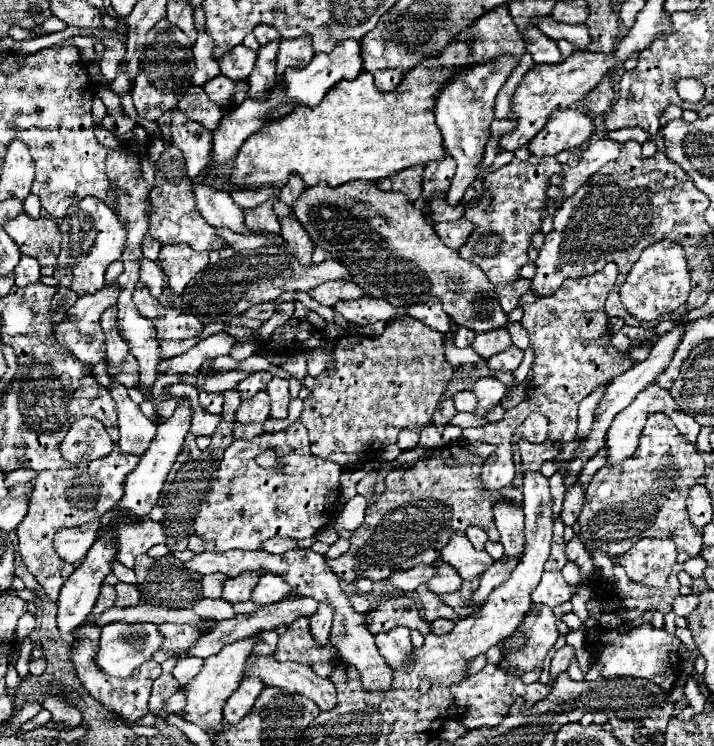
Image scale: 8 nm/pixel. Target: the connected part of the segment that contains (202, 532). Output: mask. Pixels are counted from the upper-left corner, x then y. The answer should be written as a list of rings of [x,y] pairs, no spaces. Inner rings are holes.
[[[295,421],[285,431],[279,433],[263,433],[253,439],[233,441],[233,445],[225,451],[217,477],[211,485],[211,491],[207,493],[205,501],[195,513],[195,533],[215,543],[215,551],[229,551],[229,549],[243,549],[243,551],[255,551],[259,545],[269,537],[293,537],[293,539],[305,539],[313,537],[319,529],[327,527],[335,515],[337,501],[339,501],[339,475],[341,465],[335,465],[333,461],[319,459],[311,455],[309,441],[307,441],[307,429],[301,421]],[[273,449],[277,457],[283,461],[283,469],[263,469],[255,463],[255,457],[259,457],[263,451]]]

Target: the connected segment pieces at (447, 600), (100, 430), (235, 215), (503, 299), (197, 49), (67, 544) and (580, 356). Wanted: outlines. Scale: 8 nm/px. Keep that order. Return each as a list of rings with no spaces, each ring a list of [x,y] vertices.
[[[475,577],[473,581],[463,581],[463,585],[461,585],[459,591],[449,593],[449,595],[441,595],[441,601],[447,607],[455,609],[461,619],[465,619],[465,617],[469,617],[469,615],[475,613],[475,609],[471,609],[471,597],[473,597],[473,593],[475,593],[477,587],[479,587],[479,577]]]
[[[83,417],[71,425],[67,431],[61,453],[71,463],[93,461],[97,457],[105,457],[113,451],[113,441],[99,419]]]
[[[193,185],[193,195],[195,195],[195,201],[197,201],[197,209],[203,213],[203,219],[209,225],[227,227],[227,229],[241,233],[241,235],[259,233],[259,235],[269,237],[269,241],[273,241],[275,245],[289,249],[287,241],[277,233],[247,229],[245,223],[243,223],[243,209],[239,205],[235,205],[235,201],[231,199],[231,195],[227,191],[217,189],[215,185]]]
[[[517,279],[511,285],[499,285],[499,287],[495,287],[495,295],[497,295],[499,303],[503,305],[503,311],[509,313],[511,309],[515,309],[519,305],[521,295],[525,295],[529,291],[529,287],[531,287],[529,279]]]
[[[199,33],[197,43],[193,45],[193,63],[195,63],[195,73],[191,77],[193,85],[205,85],[207,81],[219,75],[219,65],[211,57],[211,47],[213,47],[211,37],[207,37],[207,33]]]
[[[93,519],[81,527],[61,529],[55,537],[55,551],[67,563],[75,563],[87,555],[87,551],[95,543],[95,537],[99,537],[101,529],[103,529],[101,519]]]
[[[607,263],[603,271],[593,273],[583,279],[567,279],[551,297],[537,299],[535,303],[523,305],[521,325],[529,333],[529,341],[535,353],[533,361],[533,379],[527,387],[527,397],[513,409],[511,421],[513,425],[521,425],[533,411],[545,415],[549,419],[549,433],[545,443],[535,445],[521,441],[519,451],[523,457],[521,475],[539,471],[545,461],[553,461],[561,451],[553,449],[555,441],[567,445],[575,439],[577,431],[577,407],[579,403],[591,395],[597,387],[607,385],[613,377],[625,373],[633,367],[629,351],[619,351],[611,345],[611,331],[607,325],[605,299],[615,285],[617,265]]]

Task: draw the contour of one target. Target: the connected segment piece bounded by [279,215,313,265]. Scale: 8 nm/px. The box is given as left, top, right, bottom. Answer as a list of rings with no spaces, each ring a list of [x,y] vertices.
[[[293,215],[287,217],[279,217],[281,223],[281,235],[289,241],[293,253],[297,255],[297,259],[303,265],[311,265],[311,253],[313,253],[313,243],[307,237],[307,231],[299,225],[299,221],[295,221]]]

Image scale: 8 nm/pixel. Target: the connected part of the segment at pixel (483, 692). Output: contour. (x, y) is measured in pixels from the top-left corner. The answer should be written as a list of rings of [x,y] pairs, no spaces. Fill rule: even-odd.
[[[485,665],[479,673],[469,675],[467,679],[451,685],[451,695],[459,707],[457,717],[463,719],[467,727],[483,727],[483,725],[493,727],[493,725],[499,725],[503,717],[511,715],[511,705],[517,699],[523,699],[525,709],[531,709],[535,703],[539,703],[549,695],[549,687],[539,681],[525,685],[521,677],[503,671],[499,665]]]

